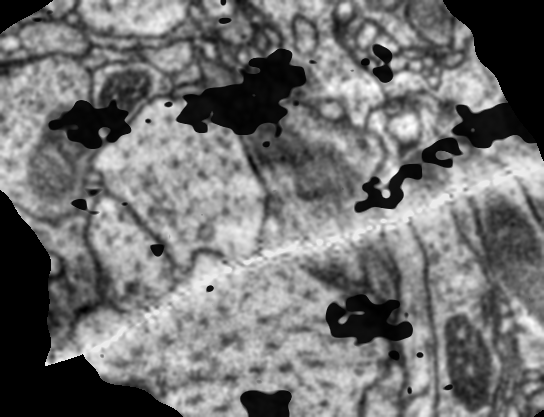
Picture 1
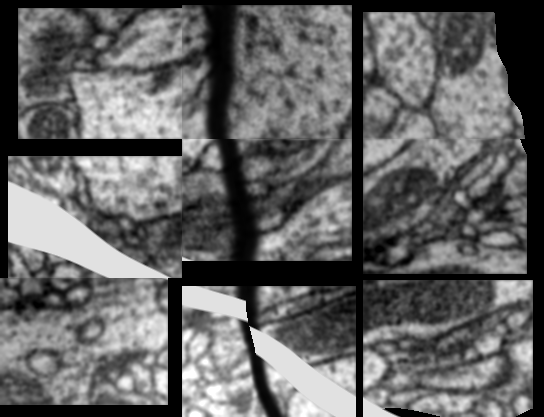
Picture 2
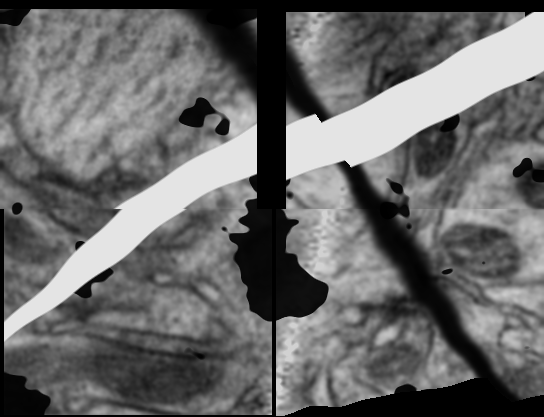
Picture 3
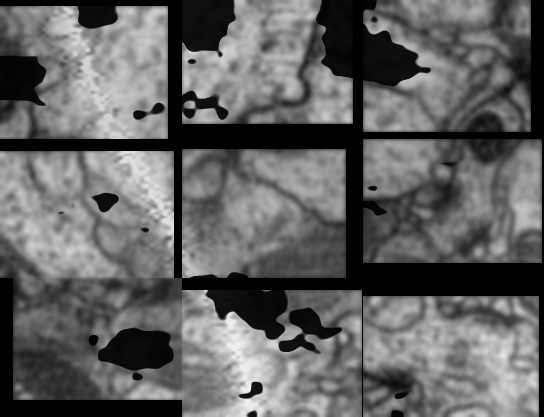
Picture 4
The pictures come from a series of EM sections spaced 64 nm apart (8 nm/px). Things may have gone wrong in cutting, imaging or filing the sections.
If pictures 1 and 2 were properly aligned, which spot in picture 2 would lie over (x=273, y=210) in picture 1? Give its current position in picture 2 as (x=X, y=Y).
(x=207, y=164)

